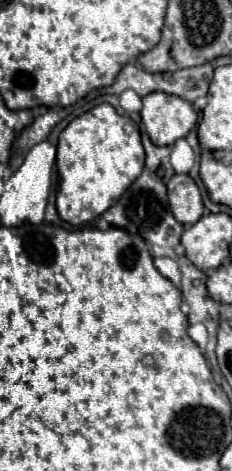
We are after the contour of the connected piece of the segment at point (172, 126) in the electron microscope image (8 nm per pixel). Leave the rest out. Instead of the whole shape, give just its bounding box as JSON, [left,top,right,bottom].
[140,93,198,145]

